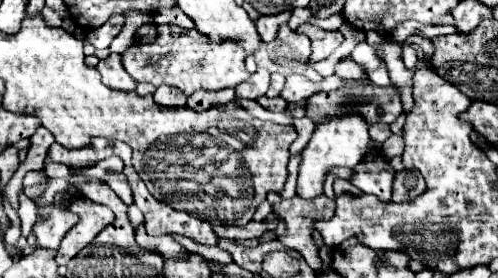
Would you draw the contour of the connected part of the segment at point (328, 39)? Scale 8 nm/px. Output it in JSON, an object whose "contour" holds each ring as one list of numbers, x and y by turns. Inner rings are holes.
{"contour":[[308,23,300,25,296,31,304,33,312,41,312,55,308,59,308,65,314,65,314,63,326,59,344,39,340,31,324,31,324,29,318,29]]}

